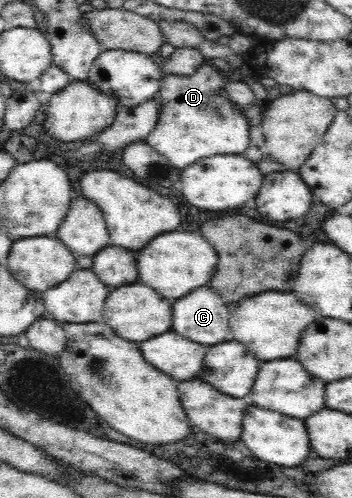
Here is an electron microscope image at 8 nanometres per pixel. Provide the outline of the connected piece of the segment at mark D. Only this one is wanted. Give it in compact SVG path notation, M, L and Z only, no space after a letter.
M203 57L196 72L188 76L168 74L161 82L158 91L158 122L152 132L148 134L144 142L154 151L157 151L172 167L184 169L198 159L213 155L243 155L250 147L250 125L248 118L240 108L229 97L226 92L226 82L230 81L228 76L209 64L209 60Z

